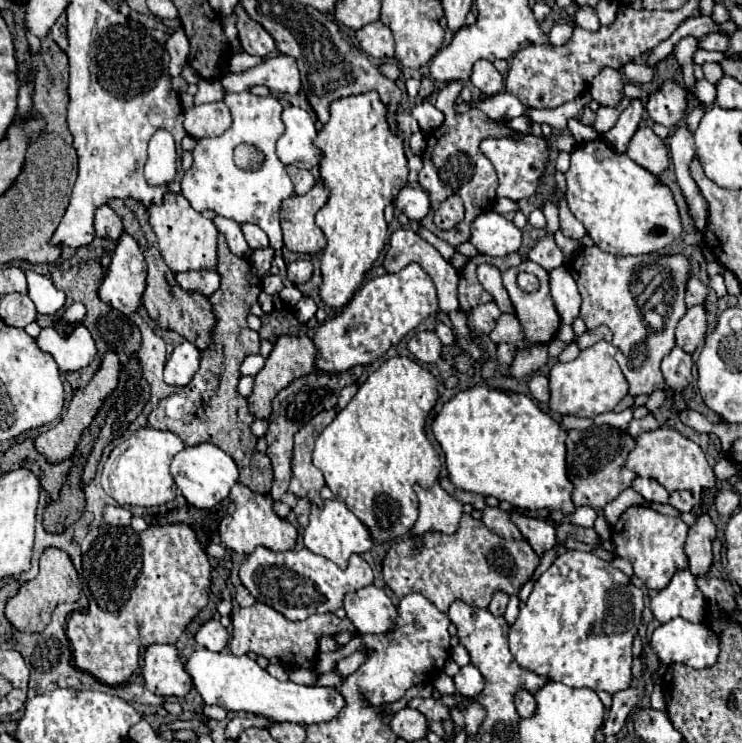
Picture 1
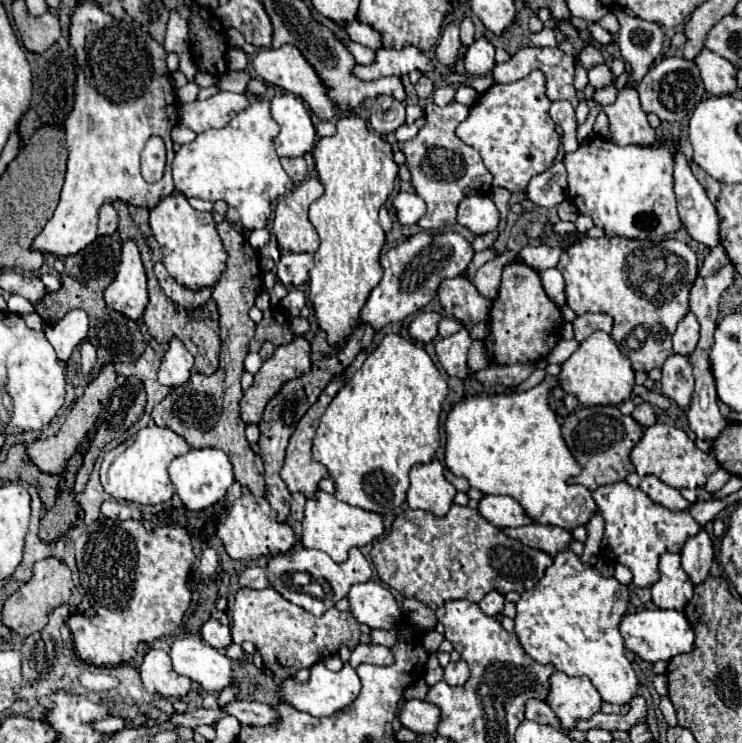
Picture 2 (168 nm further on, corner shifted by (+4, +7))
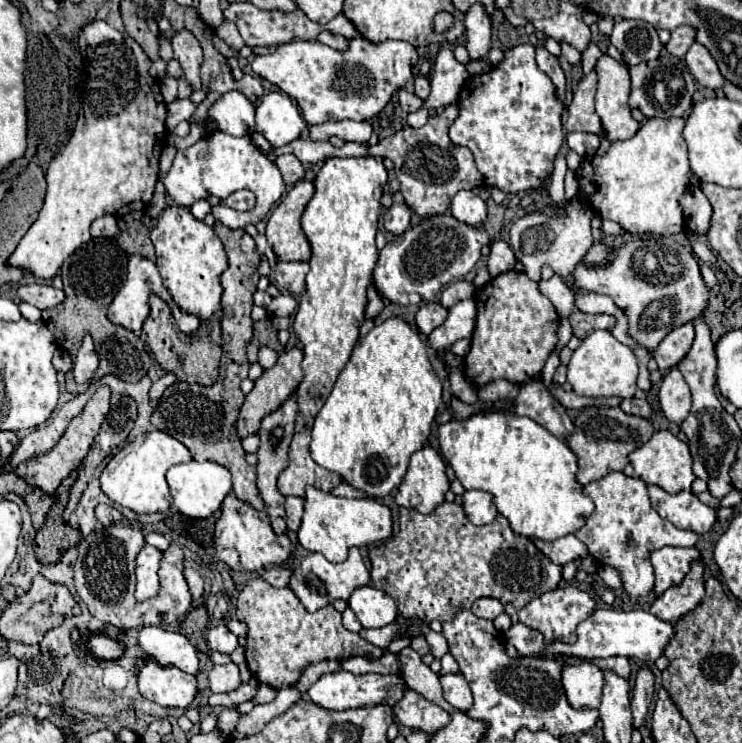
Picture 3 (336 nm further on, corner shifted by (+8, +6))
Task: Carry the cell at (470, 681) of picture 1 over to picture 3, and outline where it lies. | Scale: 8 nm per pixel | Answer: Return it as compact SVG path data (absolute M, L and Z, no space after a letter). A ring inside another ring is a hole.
M461 673L457 675L443 675L441 677L441 687L443 687L443 697L447 703L451 703L459 711L469 711L473 705L471 689Z

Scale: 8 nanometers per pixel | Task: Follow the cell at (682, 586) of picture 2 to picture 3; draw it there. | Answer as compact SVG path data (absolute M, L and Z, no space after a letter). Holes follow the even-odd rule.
M661 547L651 553L651 565L655 569L655 595L663 595L665 589L683 581L693 561L699 561L697 547Z

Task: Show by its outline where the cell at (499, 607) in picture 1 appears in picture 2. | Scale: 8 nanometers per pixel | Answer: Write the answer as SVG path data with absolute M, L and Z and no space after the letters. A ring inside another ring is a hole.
M497 590L489 592L489 594L479 602L481 610L483 610L485 614L489 614L489 616L499 616L499 614L503 612L503 604L505 604L505 596L503 596L501 592L497 592Z

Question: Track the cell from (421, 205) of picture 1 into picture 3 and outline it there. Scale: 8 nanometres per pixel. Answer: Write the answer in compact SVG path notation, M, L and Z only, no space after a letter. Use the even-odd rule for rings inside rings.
M405 203L403 205L393 205L383 217L385 229L393 235L403 235L405 229L409 227L409 221L411 221L411 211Z

